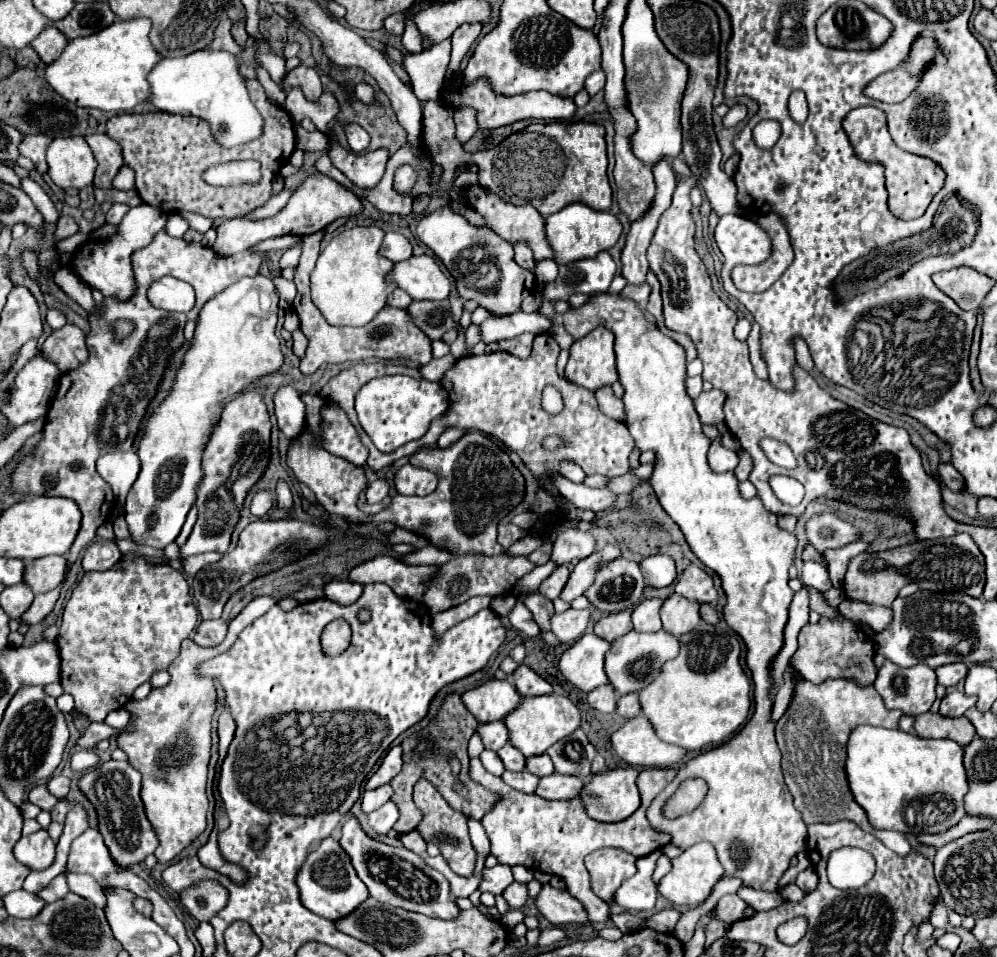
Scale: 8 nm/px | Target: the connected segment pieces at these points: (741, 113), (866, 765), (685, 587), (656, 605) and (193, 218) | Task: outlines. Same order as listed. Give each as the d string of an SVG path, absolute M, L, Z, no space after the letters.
M736 104L730 108L730 112L724 116L724 128L732 128L738 122L742 122L746 118L746 106L744 104Z
M858 726L848 740L846 774L856 802L866 810L874 828L898 830L902 834L944 834L966 816L964 796L968 792L968 780L962 764L962 746L952 740L924 740L902 730Z
M690 564L680 580L676 582L676 594L680 596L686 596L688 600L694 600L694 602L710 602L714 604L718 600L718 592L714 588L714 582L710 578L710 574L706 574L702 568Z
M648 598L642 600L634 614L632 614L632 622L634 628L638 632L658 632L662 630L662 622L660 622L660 608L662 608L662 598Z
M178 212L178 216L182 216L190 224L190 228L194 228L194 230L198 230L202 234L208 232L212 228L212 224L214 224L214 220L202 216L202 214L196 214L196 212Z

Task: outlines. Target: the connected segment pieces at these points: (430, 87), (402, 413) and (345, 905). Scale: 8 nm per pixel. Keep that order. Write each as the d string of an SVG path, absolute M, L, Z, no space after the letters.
M444 40L420 54L404 52L402 68L410 76L412 92L418 100L426 102L438 98L440 84L444 80L444 72L450 60L450 40Z
M380 376L380 378L366 382L356 394L356 410L358 410L360 424L380 452L394 452L396 448L400 448L406 442L420 440L428 432L430 422L434 418L438 418L446 408L448 408L448 396L446 396L444 388L440 388L438 382L416 380L412 376Z
M334 838L322 840L320 848L316 848L308 856L308 860L304 862L304 866L300 868L300 872L296 876L296 884L300 888L302 904L308 910L312 910L332 922L348 916L348 912L354 912L370 896L364 882L356 876L356 870L352 868L348 854L340 848L340 844Z

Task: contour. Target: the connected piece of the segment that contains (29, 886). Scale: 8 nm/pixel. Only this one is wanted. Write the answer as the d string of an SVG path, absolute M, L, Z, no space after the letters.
M44 870L44 872L30 872L28 878L24 880L24 890L37 894L50 884L50 880L54 878L54 874L50 874L50 870Z

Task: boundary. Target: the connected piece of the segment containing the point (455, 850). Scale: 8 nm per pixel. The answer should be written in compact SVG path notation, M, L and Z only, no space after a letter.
M418 780L414 786L414 804L424 812L424 820L418 824L418 832L426 842L436 842L442 856L448 860L450 868L460 876L472 876L474 864L476 864L476 850L472 848L470 836L468 836L468 816L448 806L448 802L440 796L440 792L428 782Z

